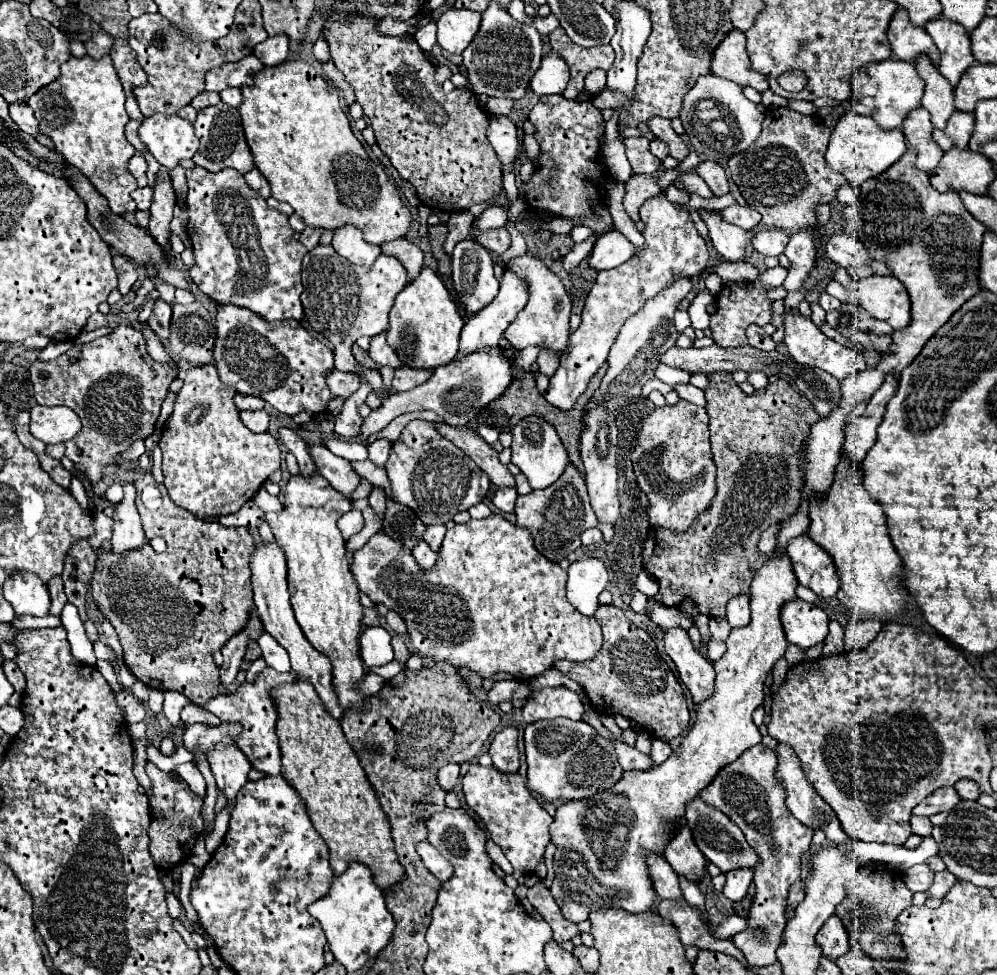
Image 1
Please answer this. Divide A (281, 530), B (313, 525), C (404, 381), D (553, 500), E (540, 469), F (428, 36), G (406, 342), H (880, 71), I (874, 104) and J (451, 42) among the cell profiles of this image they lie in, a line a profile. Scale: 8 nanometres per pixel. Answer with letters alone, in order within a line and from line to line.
A B
C
D
E
F
G
H I
J

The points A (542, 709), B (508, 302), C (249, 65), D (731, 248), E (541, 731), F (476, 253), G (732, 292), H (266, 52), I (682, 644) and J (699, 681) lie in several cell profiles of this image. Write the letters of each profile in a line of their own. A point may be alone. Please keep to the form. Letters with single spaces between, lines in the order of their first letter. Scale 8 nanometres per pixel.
A
B
C
D
E
F
G
H
I J

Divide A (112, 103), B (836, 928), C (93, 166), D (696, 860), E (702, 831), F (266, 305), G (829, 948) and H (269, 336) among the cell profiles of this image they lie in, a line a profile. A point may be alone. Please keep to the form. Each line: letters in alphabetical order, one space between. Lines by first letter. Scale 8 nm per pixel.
A C
B G
D
E
F
H

